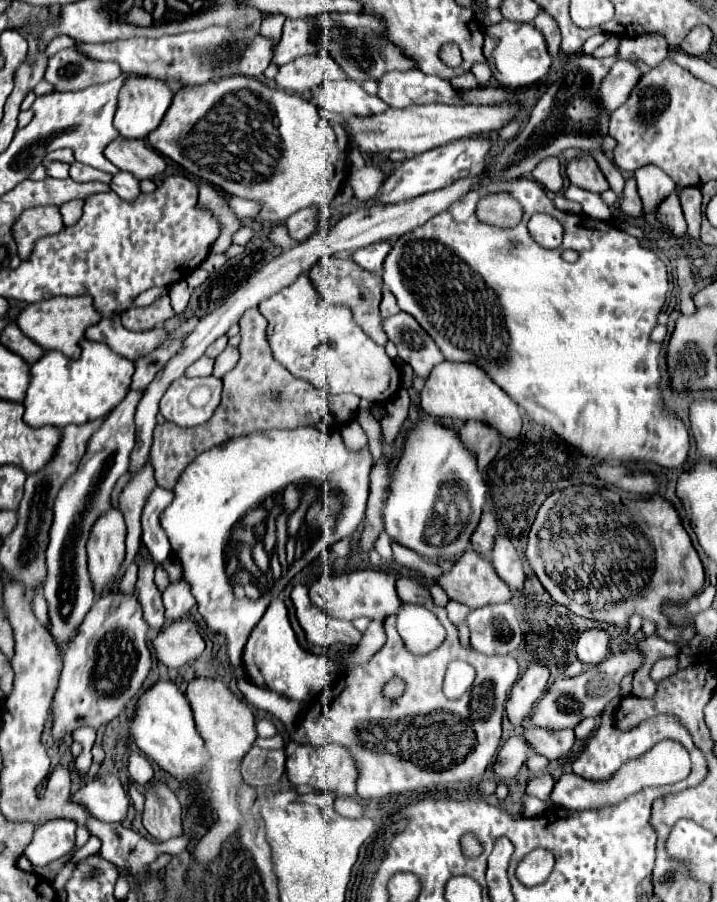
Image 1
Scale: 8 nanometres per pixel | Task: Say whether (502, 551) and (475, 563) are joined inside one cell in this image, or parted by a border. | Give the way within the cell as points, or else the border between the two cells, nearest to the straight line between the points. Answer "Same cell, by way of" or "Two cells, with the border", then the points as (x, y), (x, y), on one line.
Two cells, with the border (490, 557), (498, 577), (503, 579), (515, 594)

